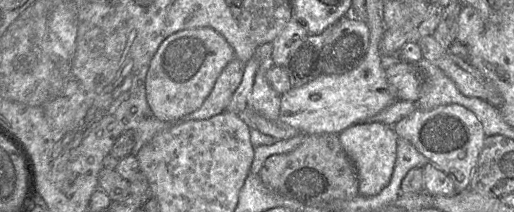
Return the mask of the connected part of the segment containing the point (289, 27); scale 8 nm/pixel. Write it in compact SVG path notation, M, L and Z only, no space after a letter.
M293 17L272 41L273 65L284 66L289 56L302 44L309 33L301 21Z

